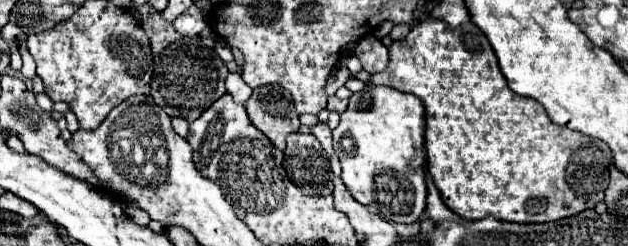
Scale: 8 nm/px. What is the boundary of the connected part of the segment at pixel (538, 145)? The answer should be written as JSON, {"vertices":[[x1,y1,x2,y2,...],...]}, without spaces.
{"vertices":[[438,19,414,25,404,41,392,45,390,65,366,83,410,91,424,101,430,177,446,207,466,221,494,215,512,223,548,223,592,209,604,199,608,167,612,163,610,147,600,139,552,125,538,101,512,93,498,67,492,45,472,21,458,29,450,29]]}

